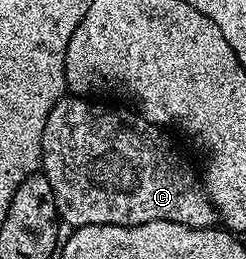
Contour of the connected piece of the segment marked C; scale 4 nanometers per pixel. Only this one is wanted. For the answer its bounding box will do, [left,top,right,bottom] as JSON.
[41,96,217,228]

